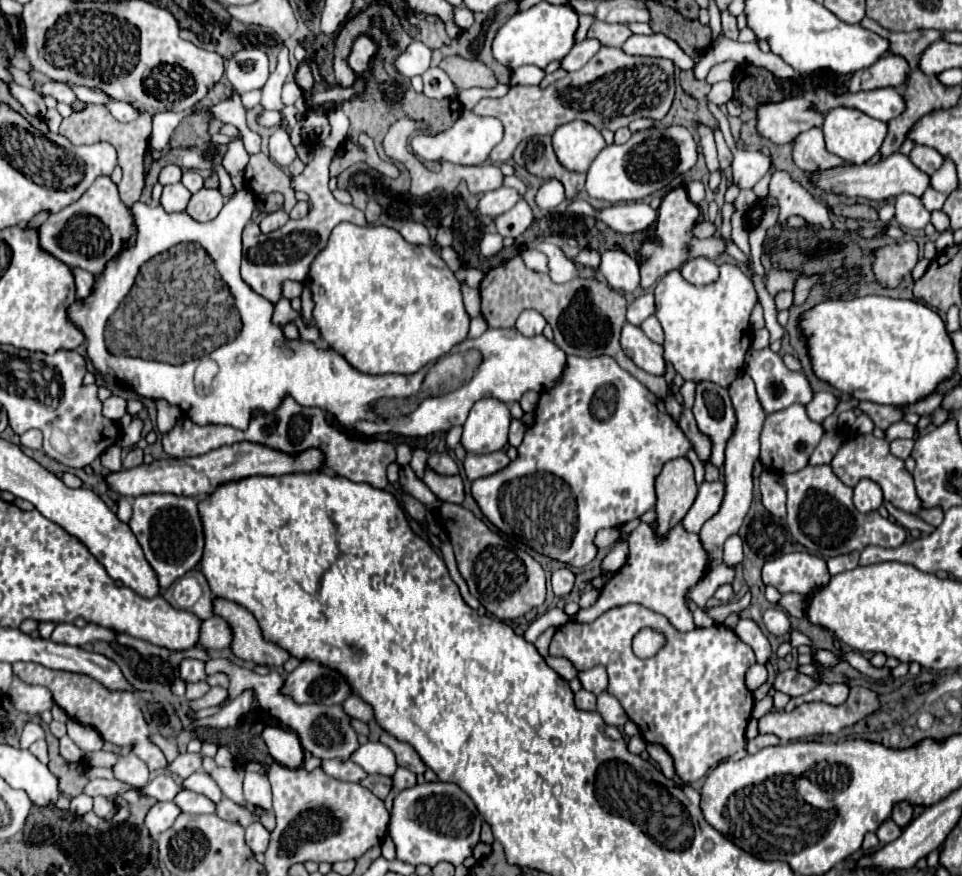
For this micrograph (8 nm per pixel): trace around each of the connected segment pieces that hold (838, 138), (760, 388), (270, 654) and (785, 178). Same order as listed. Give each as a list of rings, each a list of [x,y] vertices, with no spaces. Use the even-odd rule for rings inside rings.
[[[838,107],[838,109],[832,109],[824,115],[822,131],[824,131],[824,139],[826,139],[826,149],[830,153],[838,155],[846,163],[862,165],[862,163],[868,163],[878,153],[878,149],[886,137],[886,123],[872,119],[872,117],[864,115],[862,111]]]
[[[770,347],[766,349],[748,349],[746,361],[744,361],[744,371],[754,379],[756,383],[756,391],[758,391],[758,399],[764,407],[766,413],[774,413],[778,409],[786,409],[792,403],[802,403],[806,405],[812,399],[812,389],[808,385],[808,379],[804,377],[804,373],[794,373],[790,369],[786,369],[782,357],[774,351],[770,351]]]
[[[214,597],[212,599],[212,611],[214,615],[222,617],[228,621],[232,627],[232,653],[244,661],[252,661],[256,665],[268,665],[268,667],[280,667],[288,661],[288,651],[280,649],[276,643],[270,643],[262,637],[260,625],[254,619],[250,611],[244,607],[222,599]]]
[[[776,171],[770,181],[770,195],[778,199],[780,205],[780,221],[786,221],[792,215],[804,217],[808,223],[816,223],[822,227],[830,227],[828,209],[818,203],[802,185],[790,179],[788,173]]]

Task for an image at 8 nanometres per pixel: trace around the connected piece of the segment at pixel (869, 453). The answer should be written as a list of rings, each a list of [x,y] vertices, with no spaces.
[[[848,433],[844,443],[840,445],[840,451],[834,455],[830,467],[832,467],[832,471],[836,471],[836,477],[848,487],[854,487],[860,479],[866,479],[866,477],[876,481],[882,487],[886,501],[890,501],[900,511],[906,511],[906,513],[912,513],[912,515],[924,519],[932,527],[938,527],[944,519],[942,509],[938,509],[938,507],[924,509],[922,507],[922,503],[914,491],[912,475],[904,467],[904,461],[890,453],[890,443],[886,439],[878,439],[874,435],[862,435],[862,433]]]

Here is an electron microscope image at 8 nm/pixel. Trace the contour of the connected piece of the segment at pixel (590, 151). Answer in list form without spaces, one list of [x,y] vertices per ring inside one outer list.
[[[570,121],[552,135],[560,165],[568,171],[586,173],[596,155],[606,147],[602,133],[584,121]]]

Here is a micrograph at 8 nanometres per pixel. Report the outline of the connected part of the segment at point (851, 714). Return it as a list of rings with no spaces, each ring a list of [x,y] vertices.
[[[852,687],[846,703],[832,707],[826,703],[804,703],[796,707],[796,711],[786,713],[786,711],[770,711],[764,717],[758,719],[758,733],[774,733],[782,739],[782,743],[796,741],[802,737],[812,737],[812,735],[822,735],[822,733],[838,733],[844,727],[854,725],[856,721],[864,719],[866,715],[874,713],[878,709],[878,695],[870,689],[864,687]]]

